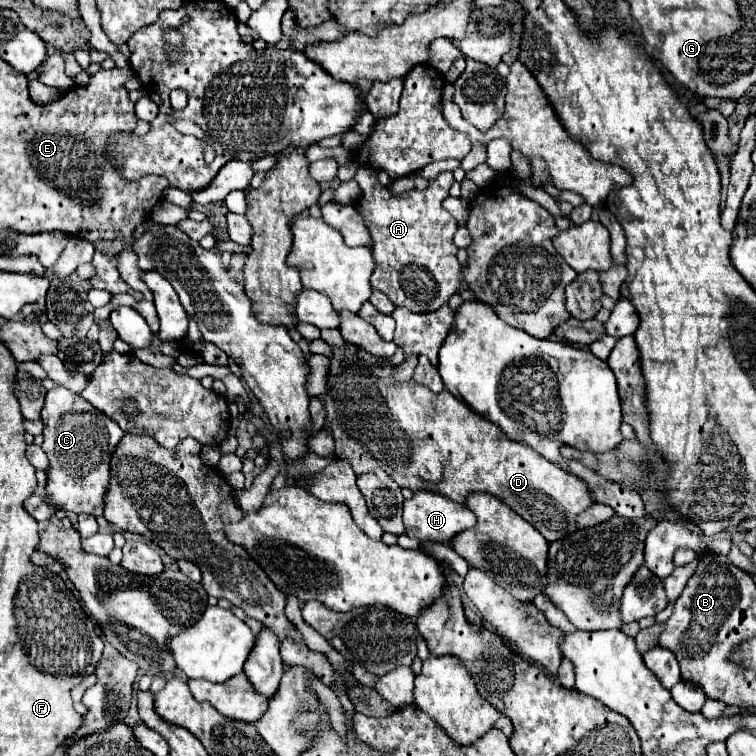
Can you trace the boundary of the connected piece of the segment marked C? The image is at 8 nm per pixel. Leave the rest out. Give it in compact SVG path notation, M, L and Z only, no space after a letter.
M57 386L47 392L45 396L45 406L41 410L41 420L45 424L43 428L43 450L49 458L49 470L47 470L47 486L45 486L45 498L51 506L61 508L65 512L73 514L93 514L101 516L103 506L105 506L105 496L109 492L109 462L111 454L117 448L119 440L123 438L123 430L105 414L101 414L95 406L85 402L77 394L69 394L69 390Z

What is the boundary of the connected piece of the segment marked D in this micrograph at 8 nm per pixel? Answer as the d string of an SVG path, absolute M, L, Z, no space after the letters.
M351 344L333 348L327 394L323 394L323 402L327 410L325 428L329 428L335 438L335 458L347 460L355 474L381 468L401 488L443 494L459 504L465 504L471 492L489 492L533 524L547 542L555 542L567 532L577 530L577 516L593 504L587 484L581 478L545 460L531 446L509 440L499 426L483 416L477 416L477 412L473 412L463 400L455 398L449 390L433 394L431 390L417 386L413 380L395 386L391 372L391 366L383 366L381 358L365 352L363 348Z

